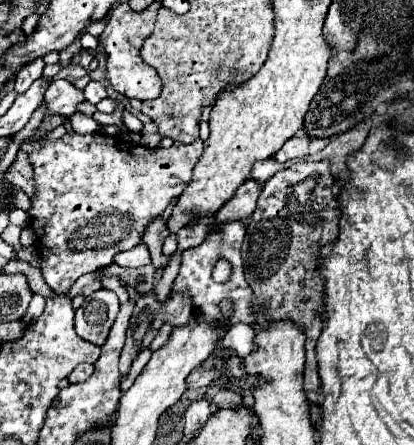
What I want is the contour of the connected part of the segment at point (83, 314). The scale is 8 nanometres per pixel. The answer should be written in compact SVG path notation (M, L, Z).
M94 291L76 311L76 333L94 345L104 345L110 327L118 315L118 307L120 303L114 291Z

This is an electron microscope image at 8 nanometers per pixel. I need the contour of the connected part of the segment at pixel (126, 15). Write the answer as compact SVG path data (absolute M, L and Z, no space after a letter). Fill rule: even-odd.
M152 1L144 11L134 11L130 9L128 3L118 3L110 11L110 19L104 33L98 37L104 57L106 57L106 79L112 83L112 87L118 93L126 97L136 97L144 101L144 99L154 99L160 95L162 85L160 85L158 73L150 65L146 65L140 57L140 45L144 37L152 31L152 21L156 19L156 11L160 7L162 5L158 1Z

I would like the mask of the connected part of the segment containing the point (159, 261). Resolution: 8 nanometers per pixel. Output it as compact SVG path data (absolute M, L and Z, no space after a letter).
M156 217L156 219L152 221L152 225L148 225L148 229L144 231L144 239L142 239L142 241L144 241L144 243L148 245L148 249L150 249L152 265L154 265L154 267L160 267L160 265L166 267L166 263L168 263L168 257L162 255L162 243L164 243L166 237L168 237L168 229L166 229L162 217Z

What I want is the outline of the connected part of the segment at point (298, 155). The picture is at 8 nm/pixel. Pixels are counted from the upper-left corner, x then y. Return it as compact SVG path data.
M292 137L284 143L284 147L280 149L280 153L274 155L276 161L280 163L286 163L286 161L296 161L296 159L302 159L308 155L308 145L310 145L310 139L308 137Z

